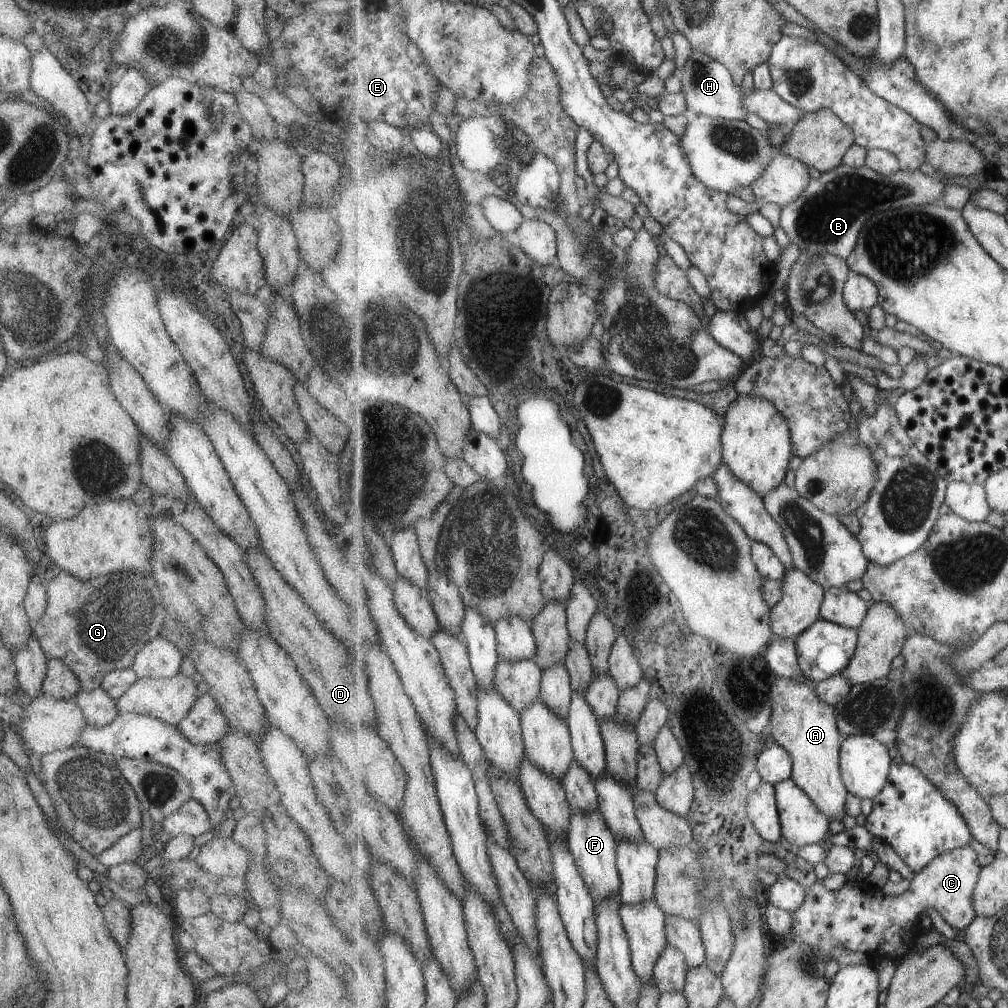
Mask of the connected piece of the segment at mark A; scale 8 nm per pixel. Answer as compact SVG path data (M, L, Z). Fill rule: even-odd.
M804 675L801 678L783 678L776 676L773 680L770 690L770 701L773 705L773 716L770 722L772 736L775 742L786 748L793 757L792 779L813 799L813 802L819 806L819 810L829 818L835 818L843 821L847 816L845 804L847 804L848 787L844 783L844 776L840 767L840 750L844 744L841 740L841 733L837 724L837 708L823 702L817 696L816 683L809 680Z

